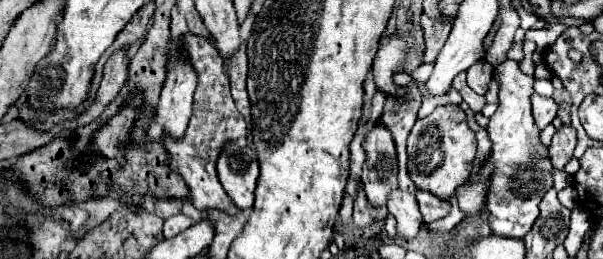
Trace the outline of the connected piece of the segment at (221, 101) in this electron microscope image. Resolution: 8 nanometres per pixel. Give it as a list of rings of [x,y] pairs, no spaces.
[[[191,32],[183,34],[175,42],[169,42],[169,56],[187,60],[199,76],[199,86],[197,86],[197,94],[195,94],[197,98],[195,98],[193,116],[189,120],[185,136],[169,138],[169,134],[165,134],[163,136],[165,148],[171,154],[173,166],[183,176],[183,180],[189,188],[189,194],[191,194],[191,202],[195,204],[197,210],[219,208],[219,210],[225,210],[227,214],[237,214],[239,210],[233,206],[233,200],[229,198],[229,194],[225,194],[223,186],[217,178],[217,158],[225,144],[247,136],[247,122],[239,114],[235,100],[231,96],[229,78],[225,76],[225,68],[223,68],[223,58],[219,56],[217,46],[213,44],[211,38],[197,36]]]

